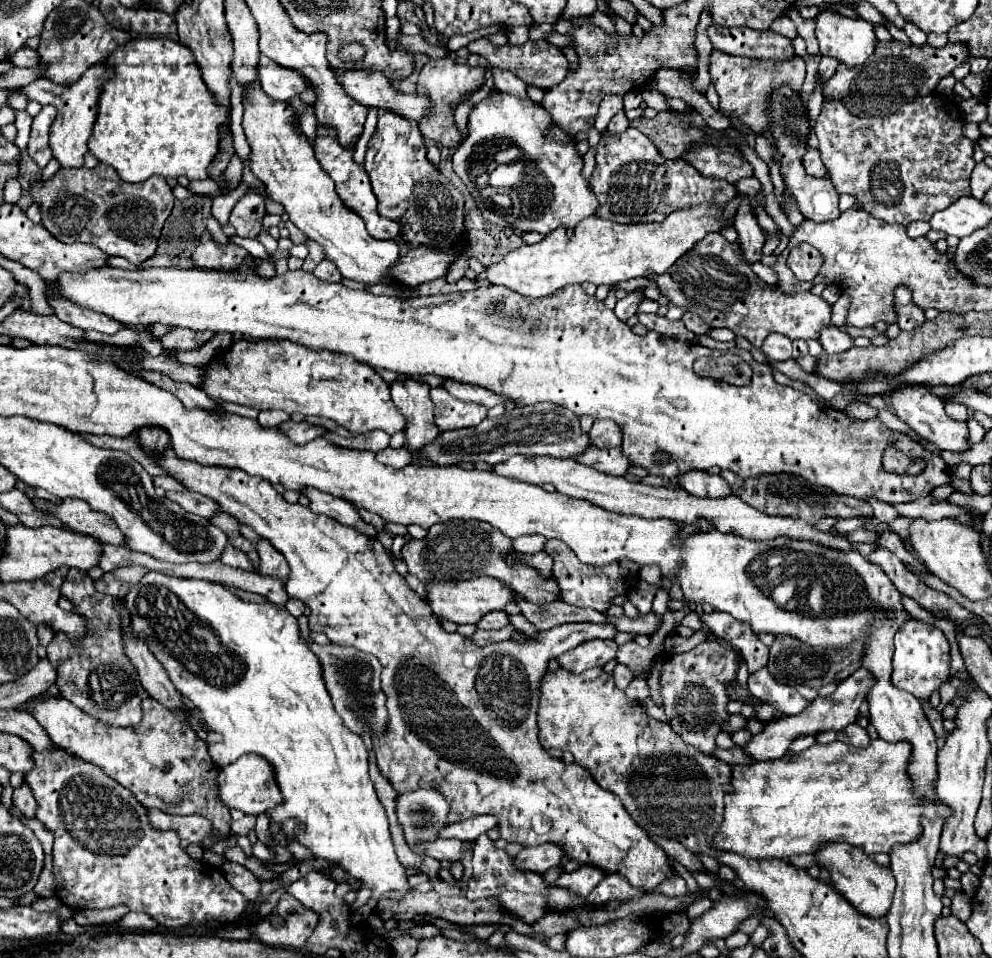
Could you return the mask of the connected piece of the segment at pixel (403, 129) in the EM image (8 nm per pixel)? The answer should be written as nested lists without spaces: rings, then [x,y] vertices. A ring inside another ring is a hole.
[[[383,111],[379,115],[377,131],[367,145],[365,169],[371,177],[373,193],[379,199],[379,215],[407,223],[403,227],[405,241],[447,249],[465,233],[463,195],[427,159],[417,121],[405,119],[393,111]]]

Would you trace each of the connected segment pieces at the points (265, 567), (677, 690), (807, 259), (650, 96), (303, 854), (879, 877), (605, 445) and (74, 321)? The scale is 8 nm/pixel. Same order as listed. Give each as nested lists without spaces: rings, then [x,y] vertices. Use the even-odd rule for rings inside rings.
[[[259,541],[257,545],[257,553],[259,553],[259,569],[257,573],[259,575],[265,575],[265,577],[275,577],[275,579],[281,579],[283,583],[289,579],[289,565],[285,561],[285,557],[273,549],[267,541]]]
[[[703,641],[695,649],[679,655],[669,655],[661,665],[659,691],[663,697],[663,711],[669,717],[669,727],[689,745],[713,755],[717,749],[715,737],[729,719],[727,685],[737,677],[741,655],[725,649],[715,641]]]
[[[805,243],[793,247],[787,257],[787,267],[793,271],[797,279],[803,279],[803,281],[811,281],[819,273],[819,267],[823,263],[825,259],[819,255],[819,251]]]
[[[645,89],[645,91],[643,91],[643,101],[645,101],[649,107],[653,107],[655,111],[665,111],[665,109],[669,109],[667,103],[665,103],[665,99],[663,99],[663,95],[661,95],[657,89]]]
[[[287,843],[287,849],[293,853],[293,859],[297,859],[297,861],[309,861],[311,859],[311,855],[309,855],[309,851],[307,851],[307,847],[303,847],[301,843]]]
[[[829,843],[829,847],[821,847],[821,851],[817,851],[815,855],[817,855],[817,863],[825,867],[825,871],[829,871],[833,887],[857,911],[875,919],[887,915],[893,901],[893,891],[895,891],[895,879],[889,867],[877,865],[869,855],[861,853],[859,847],[849,847],[849,843]]]
[[[597,419],[589,431],[591,445],[599,449],[611,449],[611,447],[621,447],[621,429],[617,423],[609,419]]]
[[[51,287],[47,289],[47,295],[49,295],[49,305],[55,309],[55,315],[73,327],[95,329],[95,331],[101,331],[107,335],[115,335],[119,329],[123,329],[123,325],[119,321],[113,321],[107,315],[101,315],[101,313],[89,311],[89,309],[81,309],[65,299],[57,299],[53,295]]]

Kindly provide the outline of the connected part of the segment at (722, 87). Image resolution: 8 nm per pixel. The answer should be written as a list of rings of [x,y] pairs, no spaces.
[[[713,51],[709,73],[721,99],[719,111],[723,115],[737,115],[753,131],[763,133],[763,129],[767,127],[767,107],[769,107],[767,95],[783,83],[787,83],[793,91],[801,91],[805,79],[805,63],[803,61],[751,61],[743,57],[725,55],[721,51]]]

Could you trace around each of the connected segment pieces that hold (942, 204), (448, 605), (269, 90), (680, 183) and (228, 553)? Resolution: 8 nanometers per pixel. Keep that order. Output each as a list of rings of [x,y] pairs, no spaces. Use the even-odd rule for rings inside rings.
[[[929,95],[929,97],[921,97],[913,103],[907,105],[907,111],[903,113],[891,113],[887,117],[857,117],[853,113],[849,113],[849,109],[843,107],[843,103],[833,103],[831,99],[825,99],[823,101],[823,107],[821,107],[821,113],[813,125],[813,131],[819,139],[819,151],[821,151],[821,161],[825,163],[827,167],[827,173],[829,173],[829,179],[831,183],[835,185],[835,189],[839,193],[849,193],[849,195],[855,195],[857,197],[857,203],[861,205],[861,209],[865,209],[867,213],[871,213],[873,217],[881,219],[881,221],[887,221],[887,223],[901,223],[901,225],[909,225],[911,221],[929,221],[931,215],[935,211],[941,211],[941,209],[947,209],[955,199],[959,199],[961,195],[969,195],[971,189],[969,189],[969,175],[975,167],[975,161],[973,161],[973,141],[967,139],[961,131],[963,127],[963,115],[961,115],[961,109],[955,101],[947,99],[947,97],[941,97],[941,101],[935,97],[935,95]]]
[[[479,577],[479,579],[469,579],[469,581],[459,581],[459,583],[437,583],[437,585],[427,585],[427,603],[433,609],[433,613],[439,619],[449,619],[453,623],[479,623],[483,615],[489,611],[503,611],[509,603],[515,601],[513,589],[499,579],[489,579],[489,577]]]
[[[265,55],[259,57],[259,75],[265,93],[273,99],[291,99],[303,91],[313,91],[313,87],[301,79],[301,71],[285,69]]]
[[[633,127],[617,135],[601,133],[597,167],[589,183],[599,201],[597,215],[615,223],[659,223],[677,209],[701,203],[721,205],[737,195],[735,185],[725,179],[705,179],[705,175],[693,165],[683,163],[683,159],[665,159],[653,147],[653,141]]]
[[[227,545],[227,547],[225,547],[225,553],[221,555],[221,563],[223,563],[223,565],[229,565],[229,567],[245,569],[245,571],[255,571],[253,563],[249,563],[247,553],[243,553],[243,551],[235,549],[233,545]]]

